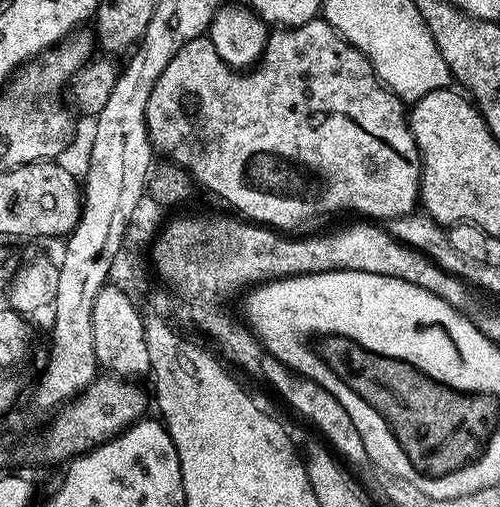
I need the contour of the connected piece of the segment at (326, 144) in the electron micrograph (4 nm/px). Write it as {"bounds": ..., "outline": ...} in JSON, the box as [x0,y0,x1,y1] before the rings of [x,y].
{"bounds":[147,17,423,232],"outline":[[[322,17],[300,26],[272,29],[267,36],[263,57],[246,72],[234,70],[229,64],[225,64],[205,36],[185,44],[185,48],[181,48],[181,52],[177,52],[177,56],[169,60],[169,68],[161,72],[149,96],[147,131],[151,137],[152,147],[156,151],[164,150],[171,157],[168,159],[188,171],[202,189],[204,186],[205,189],[212,190],[217,197],[224,198],[231,206],[236,206],[240,210],[236,211],[250,221],[278,228],[283,232],[294,231],[291,230],[294,226],[299,226],[310,218],[319,218],[322,214],[335,214],[338,210],[352,210],[355,214],[368,214],[371,218],[390,220],[412,213],[420,205],[419,181],[423,175],[423,167],[419,149],[411,135],[409,114],[403,99],[398,98],[380,82],[366,56],[357,47],[349,45]]]}

